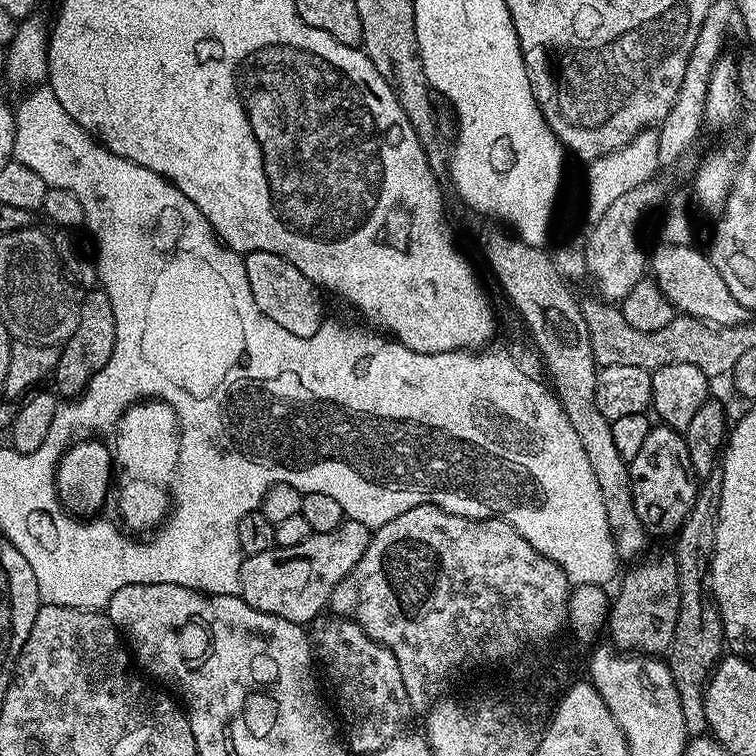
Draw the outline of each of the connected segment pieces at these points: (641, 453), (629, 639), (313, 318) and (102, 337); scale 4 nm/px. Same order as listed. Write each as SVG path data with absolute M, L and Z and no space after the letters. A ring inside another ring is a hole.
M652 427L650 434L646 434L646 442L642 445L642 450L638 450L638 455L630 461L628 473L630 474L630 486L634 498L634 510L638 512L638 518L646 531L653 537L668 535L668 537L671 537L679 532L694 506L694 498L698 487L698 479L691 468L690 456L687 454L683 435L674 431L673 428Z
M671 551L657 556L645 555L637 568L632 568L619 581L620 589L610 604L606 628L612 631L611 643L629 654L660 656L674 642L674 626L678 626L680 591L676 573L676 557Z
M249 252L244 256L244 265L258 310L262 310L266 318L274 318L282 330L290 330L290 334L298 334L298 338L310 338L325 323L326 316L320 305L321 293L317 285L311 284L306 274L298 271L289 260L269 252Z
M102 290L85 291L80 301L78 330L74 330L74 334L69 340L65 340L59 349L60 357L56 363L54 381L56 380L61 394L64 395L61 397L75 398L84 391L90 378L94 374L98 374L98 370L102 370L102 366L106 366L106 362L114 350L115 341L116 323L110 298Z

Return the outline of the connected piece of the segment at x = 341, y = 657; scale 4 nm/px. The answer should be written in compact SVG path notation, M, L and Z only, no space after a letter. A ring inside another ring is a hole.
M335 614L312 621L310 639L315 659L332 683L342 736L351 751L370 754L382 750L407 729L408 719L414 716L412 703L402 682L402 670L390 650L371 640L352 620Z

